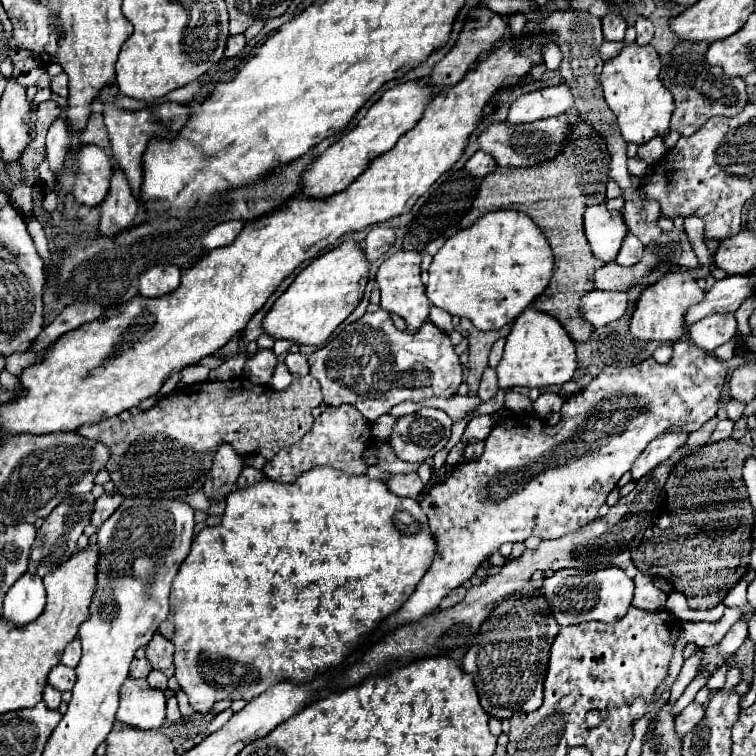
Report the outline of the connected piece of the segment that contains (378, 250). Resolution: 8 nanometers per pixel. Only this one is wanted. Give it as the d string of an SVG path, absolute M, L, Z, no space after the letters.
M373 228L365 242L363 242L363 254L367 262L375 262L381 254L389 250L389 246L395 242L395 230L393 228Z

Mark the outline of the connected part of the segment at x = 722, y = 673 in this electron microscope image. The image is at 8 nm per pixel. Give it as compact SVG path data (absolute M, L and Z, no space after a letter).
M725 660L723 664L719 664L719 666L713 670L713 674L711 674L709 682L707 682L707 686L709 686L711 690L719 690L719 688L725 684L725 680L727 680L727 672L729 672L729 666L731 666L731 662Z

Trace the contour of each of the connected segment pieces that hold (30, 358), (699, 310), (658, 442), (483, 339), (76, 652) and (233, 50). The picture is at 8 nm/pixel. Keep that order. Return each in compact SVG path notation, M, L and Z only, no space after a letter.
M25 350L25 352L13 352L7 356L7 370L13 376L19 376L19 372L23 372L23 368L27 368L29 364L35 362L35 352L33 350Z
M727 276L715 280L713 288L705 292L705 298L685 312L685 326L695 324L697 320L711 314L735 312L745 298L753 294L753 282L747 276Z
M667 430L661 436L657 436L653 442L649 442L649 446L641 452L641 456L635 460L631 474L633 480L639 480L641 476L649 474L653 468L657 468L657 464L665 462L671 458L671 454L685 446L687 442L687 432L675 432L675 430Z
M461 320L459 326L467 330L467 340L469 340L469 376L467 376L469 394L477 394L479 380L481 380L483 370L487 368L489 350L493 342L499 338L505 338L513 324L505 324L501 330L495 330L495 332L479 332L469 320Z
M75 638L73 642L67 644L67 648L65 648L63 656L61 656L61 664L69 666L69 668L75 668L77 662L79 662L79 658L81 658L81 644L79 644L79 640Z
M237 34L237 36L231 36L227 40L227 50L225 50L225 58L233 58L237 56L243 48L245 48L245 34Z

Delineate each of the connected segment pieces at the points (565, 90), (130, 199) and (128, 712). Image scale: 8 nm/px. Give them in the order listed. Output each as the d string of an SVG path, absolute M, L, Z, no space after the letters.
M569 84L547 86L519 96L509 108L509 122L535 122L549 116L559 116L573 106Z
M121 168L113 170L109 192L101 204L99 230L105 236L117 236L119 232L133 226L139 202L133 196L129 180Z
M127 678L119 692L119 710L117 720L141 728L141 730L153 730L159 728L165 722L165 694L161 690L155 690L147 684L147 680L135 680Z

